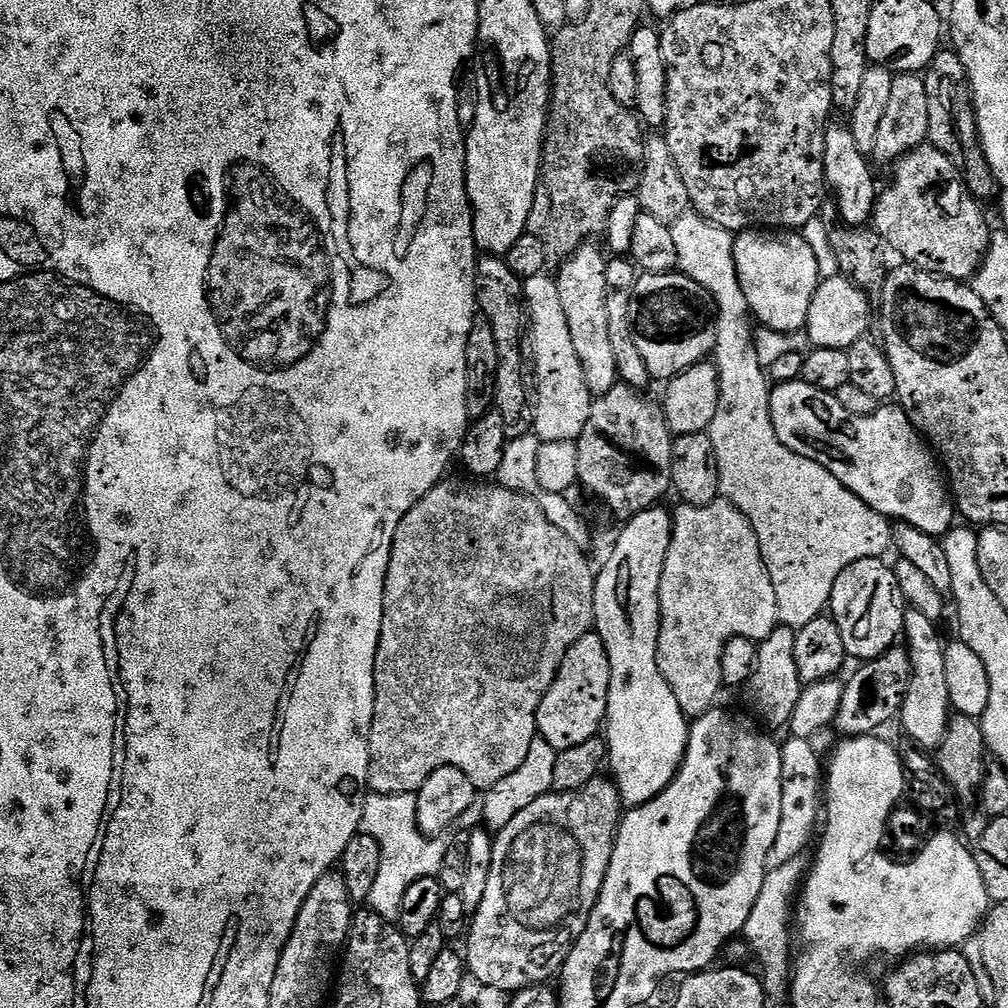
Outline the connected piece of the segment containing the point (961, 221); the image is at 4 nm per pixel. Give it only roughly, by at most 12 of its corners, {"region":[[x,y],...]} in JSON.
{"region":[[943,147],[876,197],[893,253],[968,282],[993,229]]}

